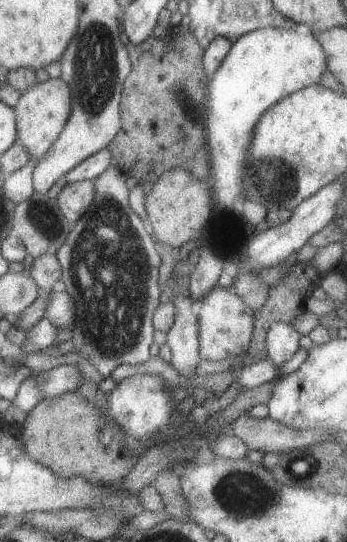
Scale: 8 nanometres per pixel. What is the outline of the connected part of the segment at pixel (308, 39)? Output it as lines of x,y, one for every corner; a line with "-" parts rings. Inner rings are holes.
261,28
247,32
232,42
227,55
221,65
215,70
213,77
208,80
206,88
206,147
208,162
210,163
209,187
212,191
214,203
229,205
235,197
239,201
245,200
242,173
247,171
246,151
252,138
252,129
255,127
260,113
266,110
282,97
291,92
312,86
318,83
320,75
326,69
326,55
313,33
301,34
293,30
279,28

